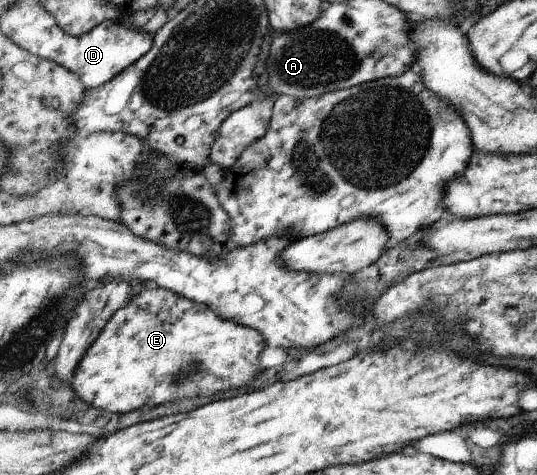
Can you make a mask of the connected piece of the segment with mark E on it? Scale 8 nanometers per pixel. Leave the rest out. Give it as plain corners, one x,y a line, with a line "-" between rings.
158,286
146,288
132,297
130,305
124,305
114,313
72,379
70,386
86,403
113,413
131,413
147,407
157,407
168,401
180,401
200,397
206,393
222,393
228,389
250,386
252,379
260,375
258,353
264,341
256,329
224,321
212,313
206,305
180,297
174,291

